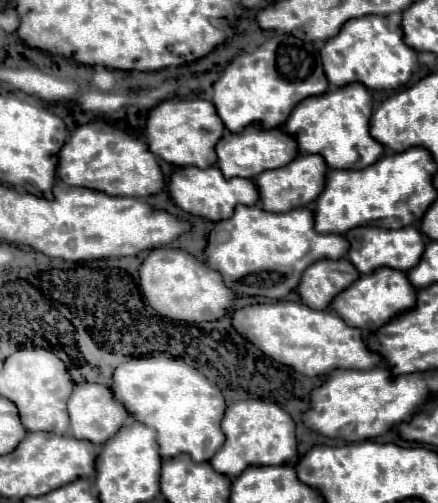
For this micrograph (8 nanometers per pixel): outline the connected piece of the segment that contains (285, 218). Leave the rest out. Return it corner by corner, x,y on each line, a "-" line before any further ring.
239,204
229,220
217,222
211,230
209,244
205,248
207,264
215,266
215,270
223,274
225,286
239,294
283,298
299,286
301,274
313,262
323,258
339,260
347,256
347,238
343,234
315,232
313,216
311,208
295,208
275,214
263,210
261,206

